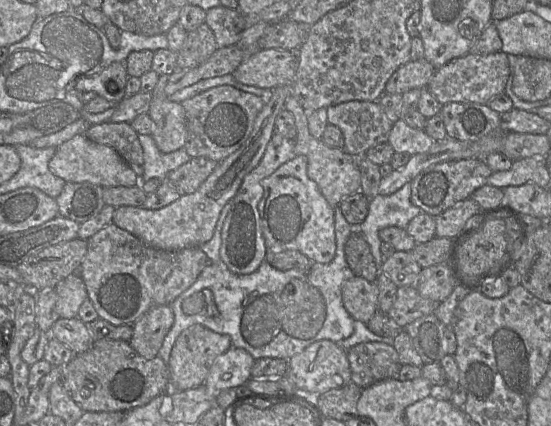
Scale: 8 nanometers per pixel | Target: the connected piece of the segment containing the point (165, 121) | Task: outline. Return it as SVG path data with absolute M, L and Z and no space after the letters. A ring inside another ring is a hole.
M168 75L158 78L148 111L153 121L151 136L164 154L183 148L187 138L184 108L181 103L171 101L165 93L168 78Z

